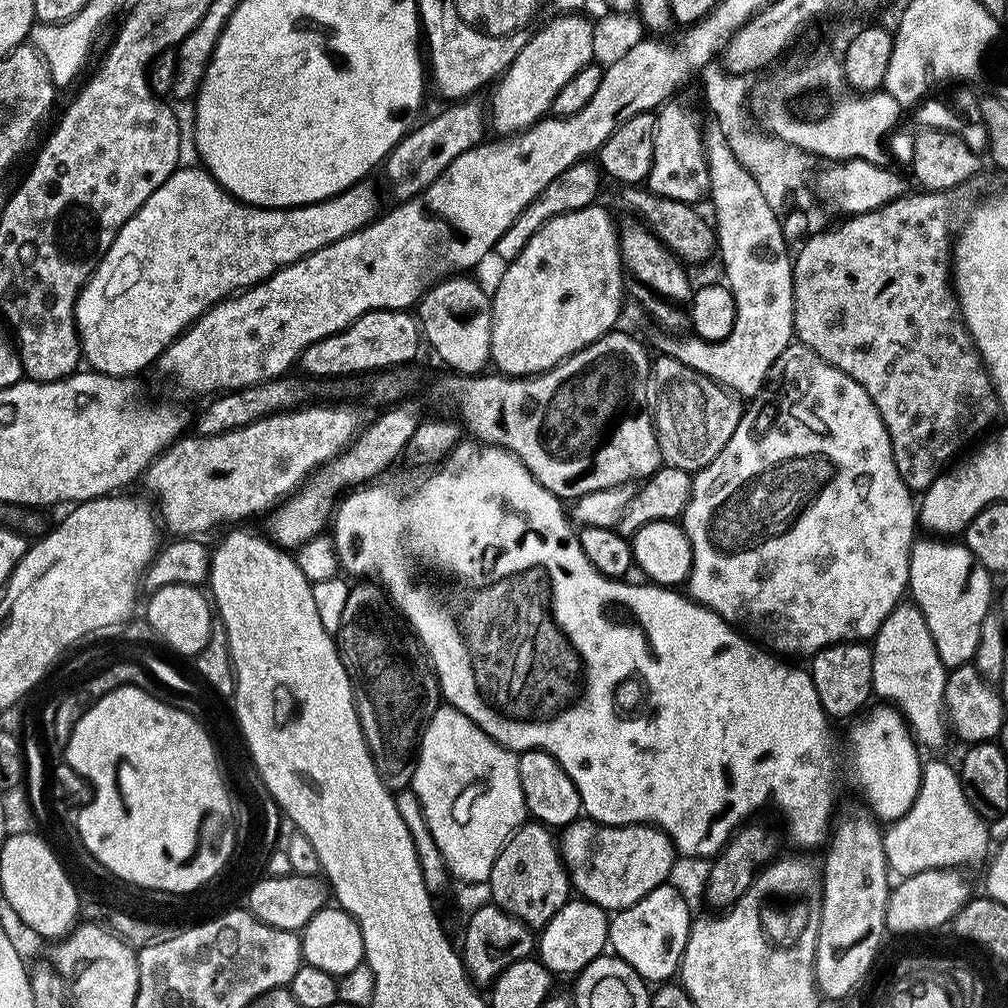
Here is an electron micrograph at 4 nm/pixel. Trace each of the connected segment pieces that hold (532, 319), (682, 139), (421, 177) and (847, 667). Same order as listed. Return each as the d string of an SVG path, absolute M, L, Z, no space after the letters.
M599 203L586 206L582 210L574 210L570 214L562 214L558 218L554 218L550 222L546 222L538 230L538 234L534 234L534 238L530 238L530 242L526 242L526 246L522 250L522 254L518 254L518 258L514 258L505 268L504 273L500 276L500 285L496 288L496 293L491 293L492 303L492 352L491 363L497 364L499 371L505 376L534 376L537 372L545 372L550 370L556 364L560 364L567 356L572 356L578 350L582 350L586 346L590 346L598 338L602 338L607 332L613 331L617 327L616 319L620 316L620 303L626 299L626 277L624 267L620 258L620 233L618 224L612 221L612 216L606 209L600 208Z
M669 102L657 111L654 134L654 162L646 181L649 192L678 202L695 205L708 196L710 170L705 161L703 129L695 116L677 102Z
M468 98L463 102L452 102L447 105L445 112L437 114L433 120L428 120L424 125L413 127L407 136L403 136L394 146L394 150L388 155L382 165L382 173L388 179L392 192L397 201L409 200L417 196L458 154L466 154L466 150L476 147L485 139L484 124L486 128L486 112L475 104L475 99Z
M845 642L826 646L811 657L810 675L814 690L818 690L818 702L833 721L855 717L869 707L874 693L874 658L871 647L864 642Z

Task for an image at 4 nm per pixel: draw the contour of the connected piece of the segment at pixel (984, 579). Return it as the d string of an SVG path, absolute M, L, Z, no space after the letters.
M922 536L912 543L908 592L930 626L930 638L938 646L938 658L951 670L976 659L982 622L990 614L993 577L970 554L970 550L954 540Z

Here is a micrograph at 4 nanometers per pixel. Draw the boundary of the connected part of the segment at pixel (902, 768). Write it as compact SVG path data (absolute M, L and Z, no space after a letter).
M887 702L873 703L856 722L848 740L852 743L852 776L864 795L863 803L877 821L902 818L906 810L914 806L920 789L922 759L916 737L908 729L901 712Z

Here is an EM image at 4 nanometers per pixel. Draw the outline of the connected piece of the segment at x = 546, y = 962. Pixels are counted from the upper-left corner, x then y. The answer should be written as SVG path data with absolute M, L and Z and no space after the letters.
M570 898L546 922L546 926L538 932L538 959L549 973L560 976L575 977L577 972L581 972L594 958L605 955L609 947L608 942L608 922L610 916L605 909L591 904L589 900L583 898Z

